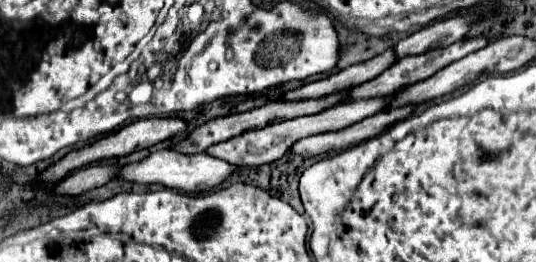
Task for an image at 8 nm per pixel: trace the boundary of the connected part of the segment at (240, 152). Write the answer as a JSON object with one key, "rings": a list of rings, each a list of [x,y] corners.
{"rings":[[[388,95],[388,97],[374,97],[374,99],[360,99],[360,101],[350,101],[350,103],[344,103],[344,105],[336,105],[336,107],[330,107],[322,113],[316,113],[316,115],[308,115],[308,117],[296,117],[296,119],[290,119],[290,121],[282,121],[282,123],[274,123],[274,125],[268,125],[264,129],[258,129],[258,131],[248,131],[244,135],[238,135],[238,137],[232,137],[228,141],[222,141],[218,145],[212,145],[206,149],[208,155],[212,157],[218,157],[218,159],[224,159],[232,165],[264,165],[264,163],[272,163],[276,159],[280,159],[282,155],[286,155],[292,145],[304,137],[310,137],[310,135],[320,135],[320,133],[328,133],[328,131],[338,131],[338,129],[344,129],[352,123],[358,123],[360,119],[364,117],[370,117],[374,113],[380,113],[384,111],[390,103],[392,103],[394,95]]]}

